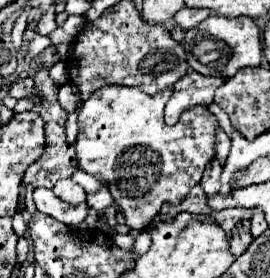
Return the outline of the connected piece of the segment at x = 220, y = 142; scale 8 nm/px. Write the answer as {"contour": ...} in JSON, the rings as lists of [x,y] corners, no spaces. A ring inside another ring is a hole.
{"contour":[[[220,127],[217,128],[216,138],[215,159],[220,161],[220,165],[224,165],[226,157],[228,157],[228,149],[230,149],[230,139],[228,139],[228,135]]]}

